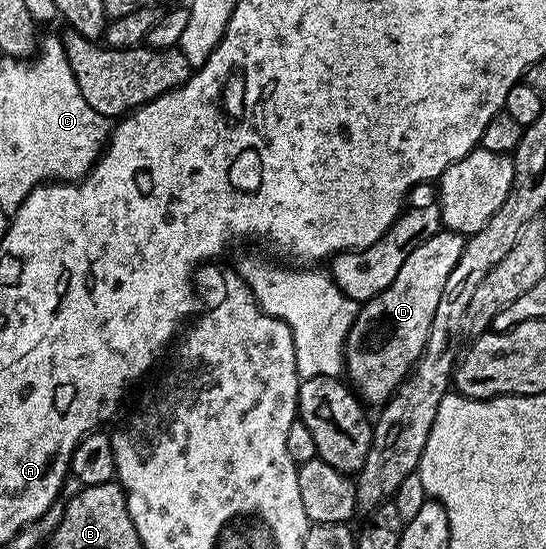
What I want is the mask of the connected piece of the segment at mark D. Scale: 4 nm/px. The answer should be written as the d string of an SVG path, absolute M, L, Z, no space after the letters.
M442 229L430 240L419 244L419 248L415 248L415 252L403 260L399 276L391 280L387 289L381 290L358 309L351 332L345 337L344 373L348 385L362 403L388 402L419 360L427 344L427 332L431 332L431 320L439 304L439 295L443 293L451 269L458 263L465 247L464 239L462 234Z

